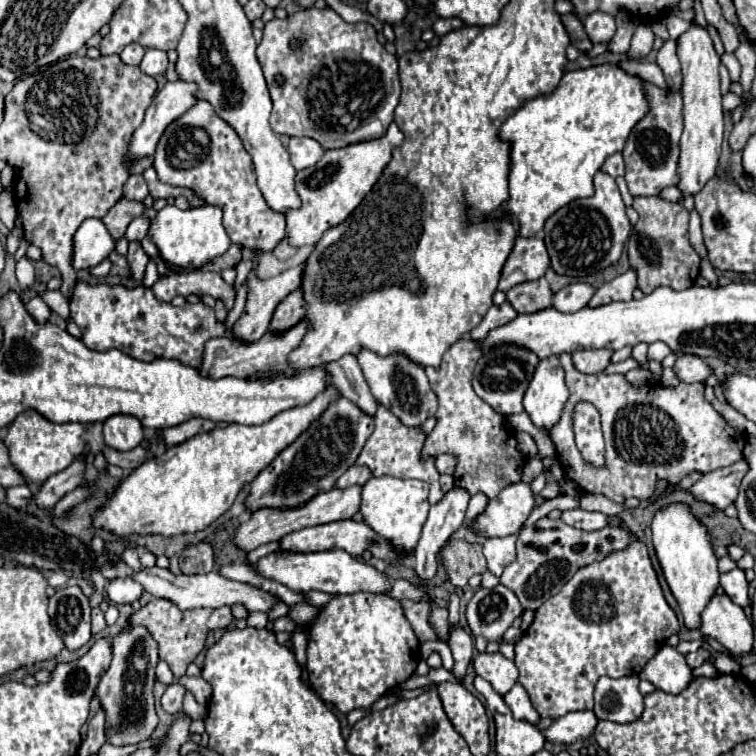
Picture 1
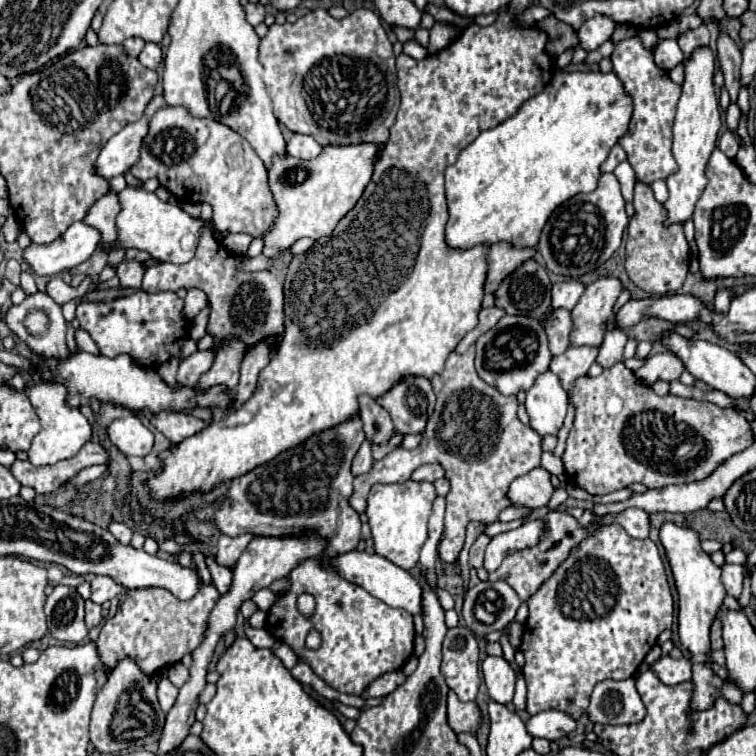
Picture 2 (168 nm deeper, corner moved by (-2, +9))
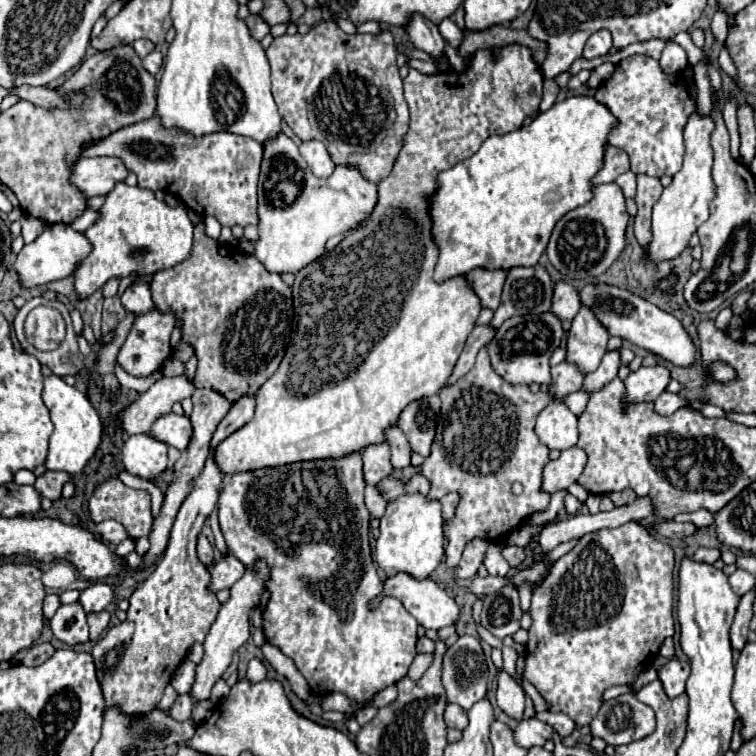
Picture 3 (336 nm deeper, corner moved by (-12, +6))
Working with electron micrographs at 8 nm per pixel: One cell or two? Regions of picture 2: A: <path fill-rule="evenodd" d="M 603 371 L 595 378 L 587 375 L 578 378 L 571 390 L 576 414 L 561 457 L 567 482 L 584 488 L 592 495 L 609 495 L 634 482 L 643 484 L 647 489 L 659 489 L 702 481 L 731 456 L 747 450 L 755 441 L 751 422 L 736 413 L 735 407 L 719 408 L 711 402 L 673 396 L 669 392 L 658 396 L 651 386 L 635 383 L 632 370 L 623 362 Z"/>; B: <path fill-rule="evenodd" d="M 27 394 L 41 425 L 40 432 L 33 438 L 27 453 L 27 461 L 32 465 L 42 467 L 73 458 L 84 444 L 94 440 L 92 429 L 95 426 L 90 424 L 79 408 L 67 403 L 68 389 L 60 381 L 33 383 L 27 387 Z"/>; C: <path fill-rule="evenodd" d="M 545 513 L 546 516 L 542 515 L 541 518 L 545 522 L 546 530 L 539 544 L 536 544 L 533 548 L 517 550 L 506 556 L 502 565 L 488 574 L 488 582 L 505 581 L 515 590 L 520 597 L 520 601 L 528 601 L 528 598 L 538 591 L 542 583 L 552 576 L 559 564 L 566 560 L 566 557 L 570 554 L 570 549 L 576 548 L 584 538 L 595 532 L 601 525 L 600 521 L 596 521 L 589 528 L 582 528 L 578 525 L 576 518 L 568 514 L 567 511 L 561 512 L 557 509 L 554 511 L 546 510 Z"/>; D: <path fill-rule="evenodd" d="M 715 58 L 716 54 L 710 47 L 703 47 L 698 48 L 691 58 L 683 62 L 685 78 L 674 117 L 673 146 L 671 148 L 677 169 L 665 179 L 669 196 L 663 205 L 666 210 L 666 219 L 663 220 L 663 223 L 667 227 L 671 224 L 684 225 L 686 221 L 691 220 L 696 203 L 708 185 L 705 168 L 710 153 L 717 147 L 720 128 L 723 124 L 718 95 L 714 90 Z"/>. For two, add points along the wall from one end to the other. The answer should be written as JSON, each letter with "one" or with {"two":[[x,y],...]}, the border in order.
{"A":"one","B":"one","C":"one","D":"one"}

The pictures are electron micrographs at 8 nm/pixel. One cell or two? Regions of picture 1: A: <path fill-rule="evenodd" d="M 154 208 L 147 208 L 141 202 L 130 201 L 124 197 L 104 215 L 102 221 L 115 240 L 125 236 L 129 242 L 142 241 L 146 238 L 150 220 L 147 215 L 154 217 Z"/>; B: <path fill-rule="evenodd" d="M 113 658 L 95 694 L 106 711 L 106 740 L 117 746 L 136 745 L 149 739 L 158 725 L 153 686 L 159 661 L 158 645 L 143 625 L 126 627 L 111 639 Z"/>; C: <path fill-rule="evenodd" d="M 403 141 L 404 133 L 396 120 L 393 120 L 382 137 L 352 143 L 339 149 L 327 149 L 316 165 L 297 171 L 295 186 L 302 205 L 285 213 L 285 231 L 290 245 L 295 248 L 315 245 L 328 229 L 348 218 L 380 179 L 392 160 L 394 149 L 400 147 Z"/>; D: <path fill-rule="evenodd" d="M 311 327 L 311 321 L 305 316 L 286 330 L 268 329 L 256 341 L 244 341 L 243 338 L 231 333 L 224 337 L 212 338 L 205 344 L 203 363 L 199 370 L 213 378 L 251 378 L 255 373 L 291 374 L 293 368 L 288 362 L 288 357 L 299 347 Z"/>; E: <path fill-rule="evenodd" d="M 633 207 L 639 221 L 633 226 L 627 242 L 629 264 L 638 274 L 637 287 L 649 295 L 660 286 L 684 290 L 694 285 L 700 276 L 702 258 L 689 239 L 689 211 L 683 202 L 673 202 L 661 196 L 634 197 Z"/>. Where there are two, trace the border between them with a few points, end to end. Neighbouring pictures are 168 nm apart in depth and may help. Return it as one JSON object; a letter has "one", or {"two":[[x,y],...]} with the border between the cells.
{"A":{"two":[[147,214],[144,213],[136,216],[127,225],[125,235]]},"B":"one","C":"one","D":"one","E":"one"}

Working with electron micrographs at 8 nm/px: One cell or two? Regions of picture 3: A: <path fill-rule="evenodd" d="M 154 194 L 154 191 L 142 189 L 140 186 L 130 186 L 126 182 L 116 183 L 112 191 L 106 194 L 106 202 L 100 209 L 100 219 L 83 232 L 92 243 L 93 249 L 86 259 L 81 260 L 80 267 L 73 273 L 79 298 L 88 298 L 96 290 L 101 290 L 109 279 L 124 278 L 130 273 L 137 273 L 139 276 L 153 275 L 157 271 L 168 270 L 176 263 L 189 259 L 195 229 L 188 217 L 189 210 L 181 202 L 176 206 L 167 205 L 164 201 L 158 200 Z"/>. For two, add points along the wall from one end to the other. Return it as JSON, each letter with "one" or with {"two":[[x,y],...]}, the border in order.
{"A":"one"}

